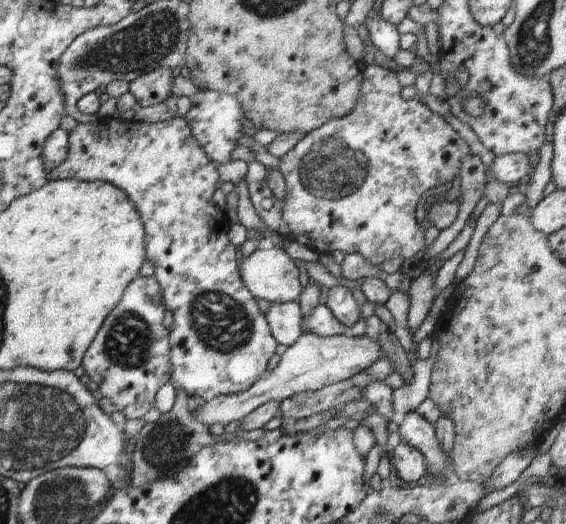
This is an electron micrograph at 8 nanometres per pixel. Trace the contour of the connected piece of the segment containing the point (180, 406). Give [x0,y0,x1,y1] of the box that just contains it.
[128,389,218,487]

